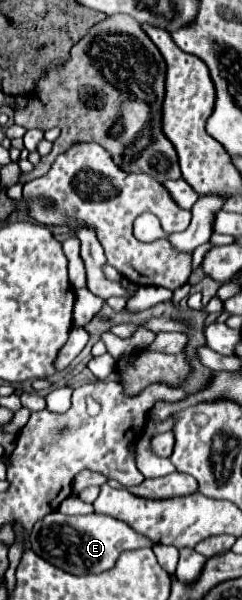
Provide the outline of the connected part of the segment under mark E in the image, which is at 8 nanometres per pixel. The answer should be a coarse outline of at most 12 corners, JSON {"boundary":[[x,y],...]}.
{"boundary":[[51,513],[31,549],[71,575],[151,547],[107,515]]}

